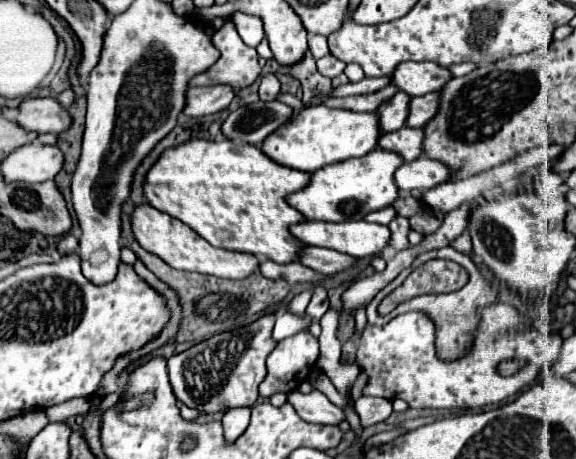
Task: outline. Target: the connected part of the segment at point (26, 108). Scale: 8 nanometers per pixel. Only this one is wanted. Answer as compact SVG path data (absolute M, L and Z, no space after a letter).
M31 98L19 106L19 126L25 130L43 134L61 134L71 128L69 112L55 98Z

